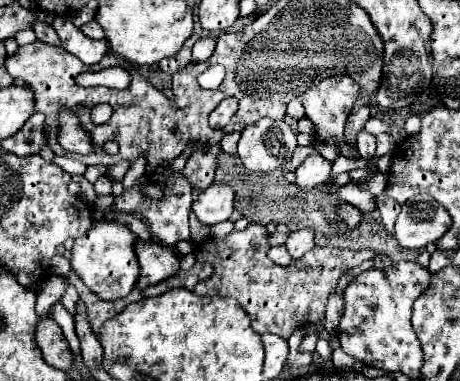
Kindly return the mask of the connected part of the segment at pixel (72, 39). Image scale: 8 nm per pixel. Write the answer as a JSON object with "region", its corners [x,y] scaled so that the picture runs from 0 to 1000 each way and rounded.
{"region":[[[120,45],[111,66],[128,87],[133,123],[146,129],[146,139],[176,155],[185,171],[207,171],[228,150],[233,108],[207,108],[185,97],[167,71],[159,71],[150,45]]]}

